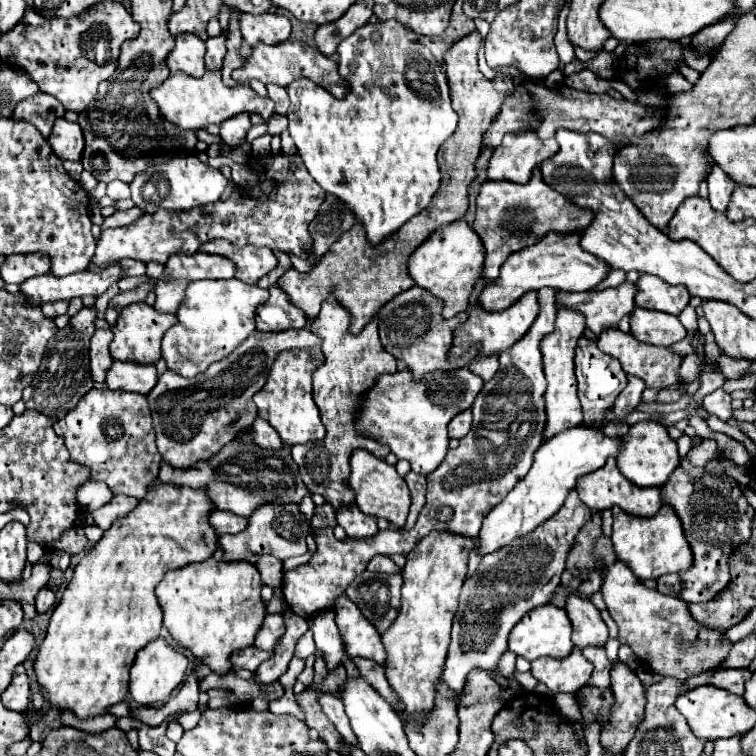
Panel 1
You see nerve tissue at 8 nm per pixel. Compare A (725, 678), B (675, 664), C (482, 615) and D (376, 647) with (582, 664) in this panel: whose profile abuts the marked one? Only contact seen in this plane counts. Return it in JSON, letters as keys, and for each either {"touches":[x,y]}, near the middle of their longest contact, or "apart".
{"A":"apart","B":"apart","C":"apart","D":"apart"}

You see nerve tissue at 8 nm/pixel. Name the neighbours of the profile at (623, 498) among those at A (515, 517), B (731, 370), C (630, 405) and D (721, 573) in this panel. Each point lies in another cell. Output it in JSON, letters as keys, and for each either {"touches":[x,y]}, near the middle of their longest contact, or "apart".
{"A":{"touches":[593,470]},"B":"apart","C":"apart","D":{"touches":[660,495]}}

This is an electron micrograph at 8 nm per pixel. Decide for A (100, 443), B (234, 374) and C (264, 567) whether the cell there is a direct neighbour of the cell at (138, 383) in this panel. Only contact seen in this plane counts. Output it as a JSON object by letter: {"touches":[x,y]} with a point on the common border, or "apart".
{"A":{"touches":[127,391]},"B":{"touches":[154,386]},"C":"apart"}

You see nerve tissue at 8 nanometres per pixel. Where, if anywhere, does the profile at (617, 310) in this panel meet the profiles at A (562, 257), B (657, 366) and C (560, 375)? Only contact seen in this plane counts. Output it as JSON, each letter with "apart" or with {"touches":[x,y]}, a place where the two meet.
{"A":{"touches":[574,291]},"B":{"touches":[607,329]},"C":{"touches":[576,310]}}

